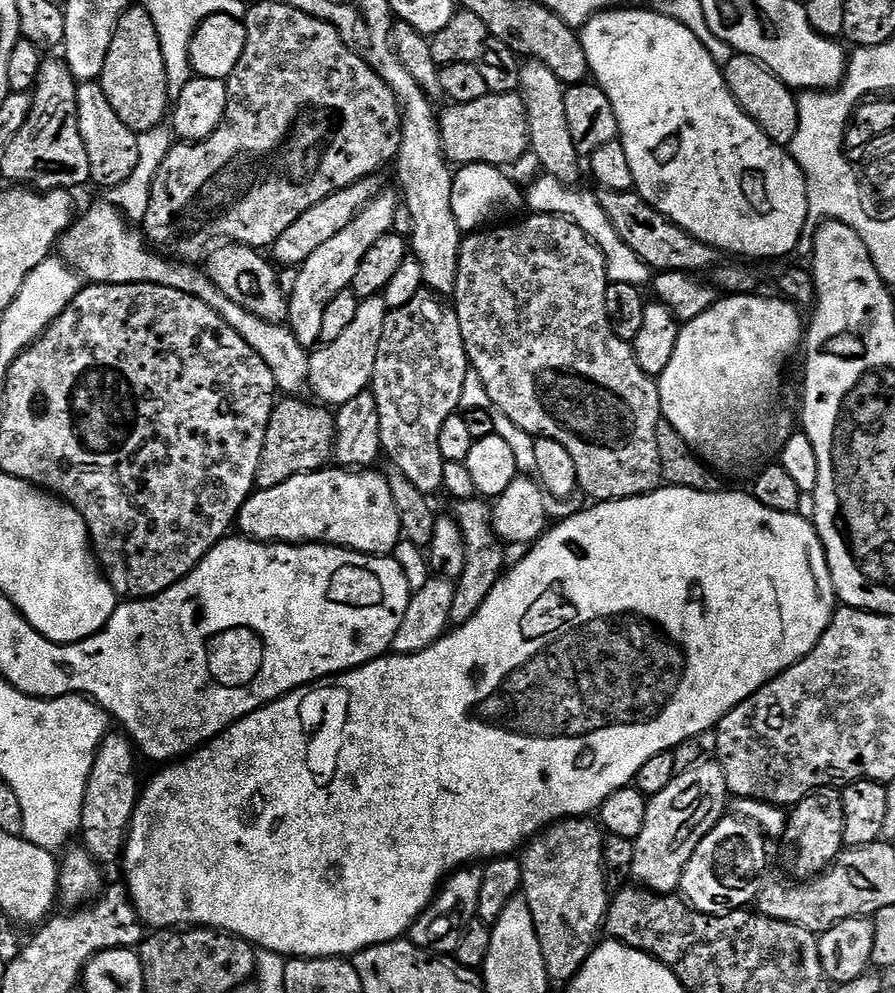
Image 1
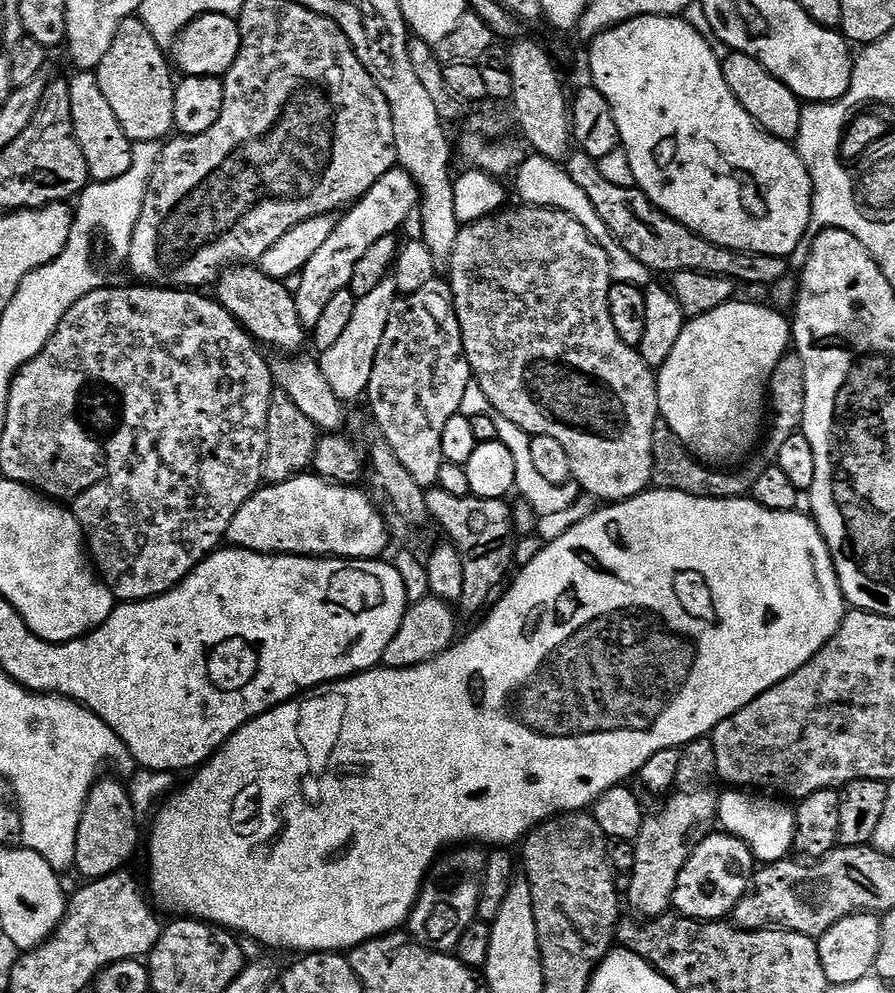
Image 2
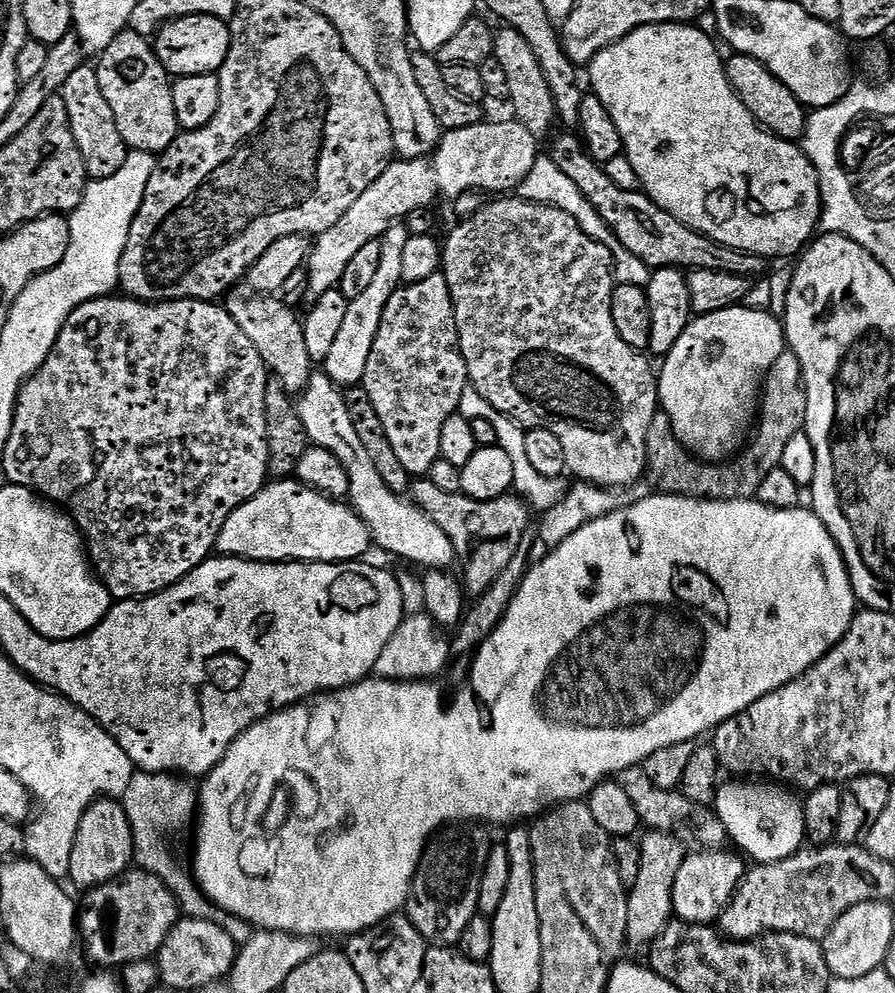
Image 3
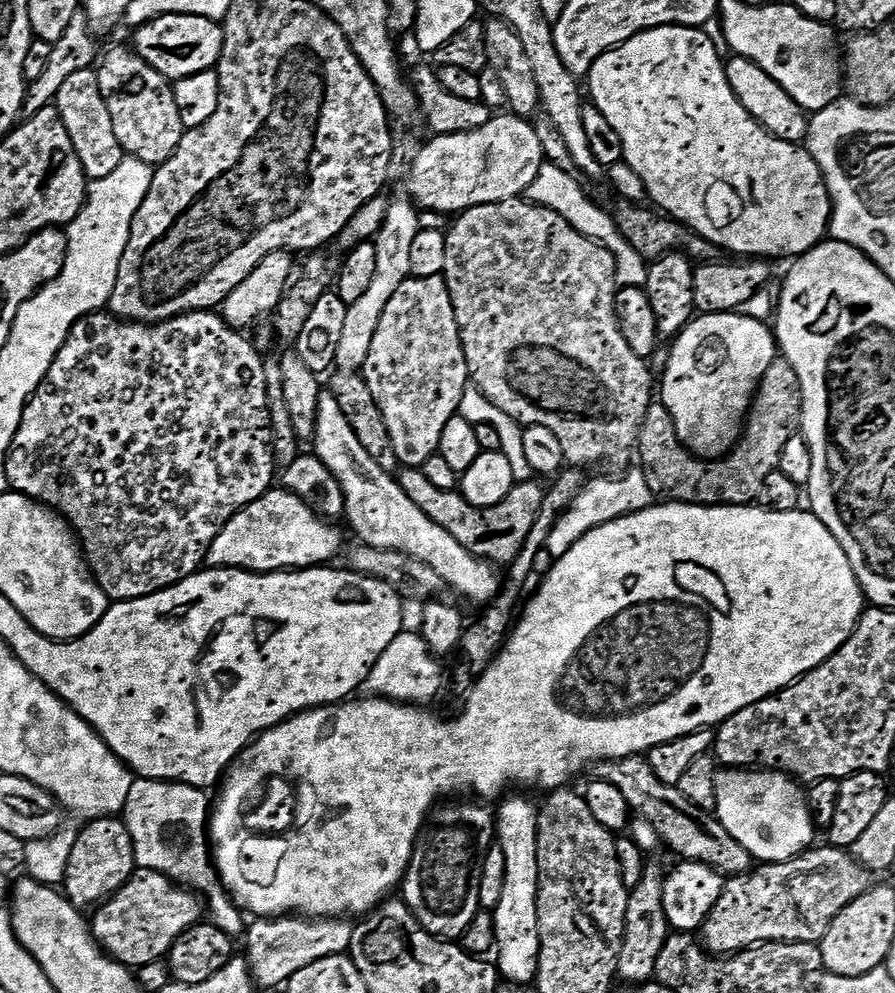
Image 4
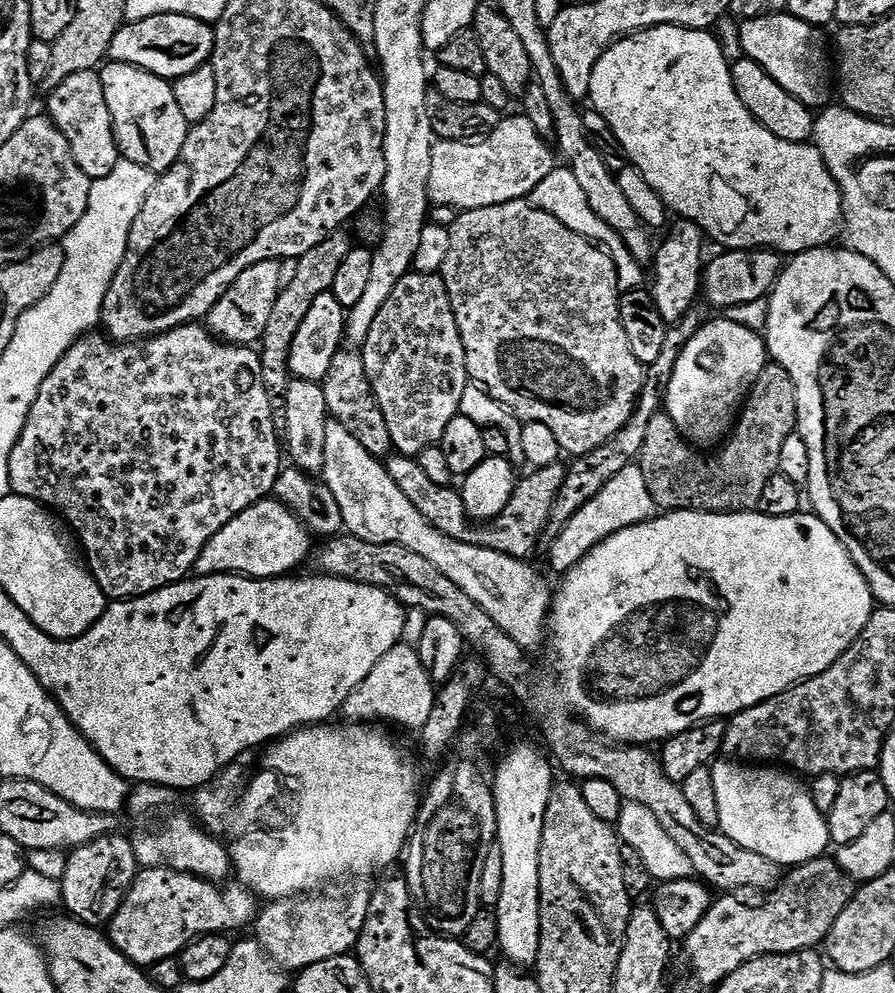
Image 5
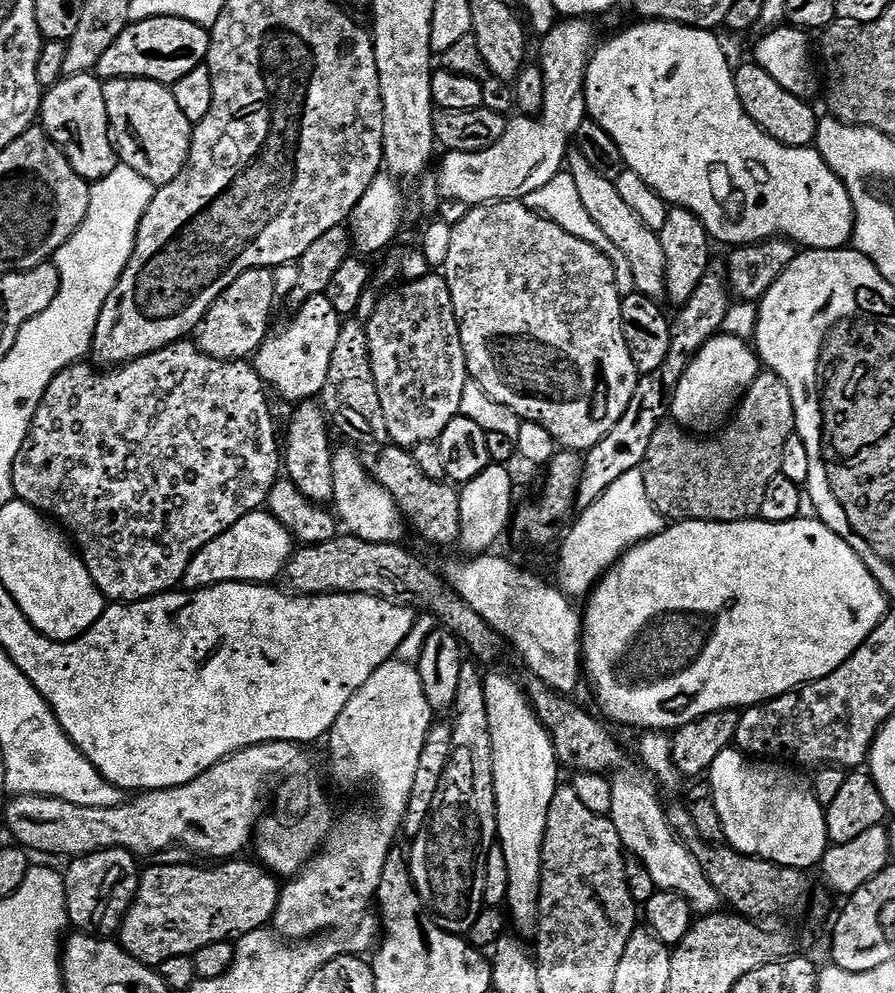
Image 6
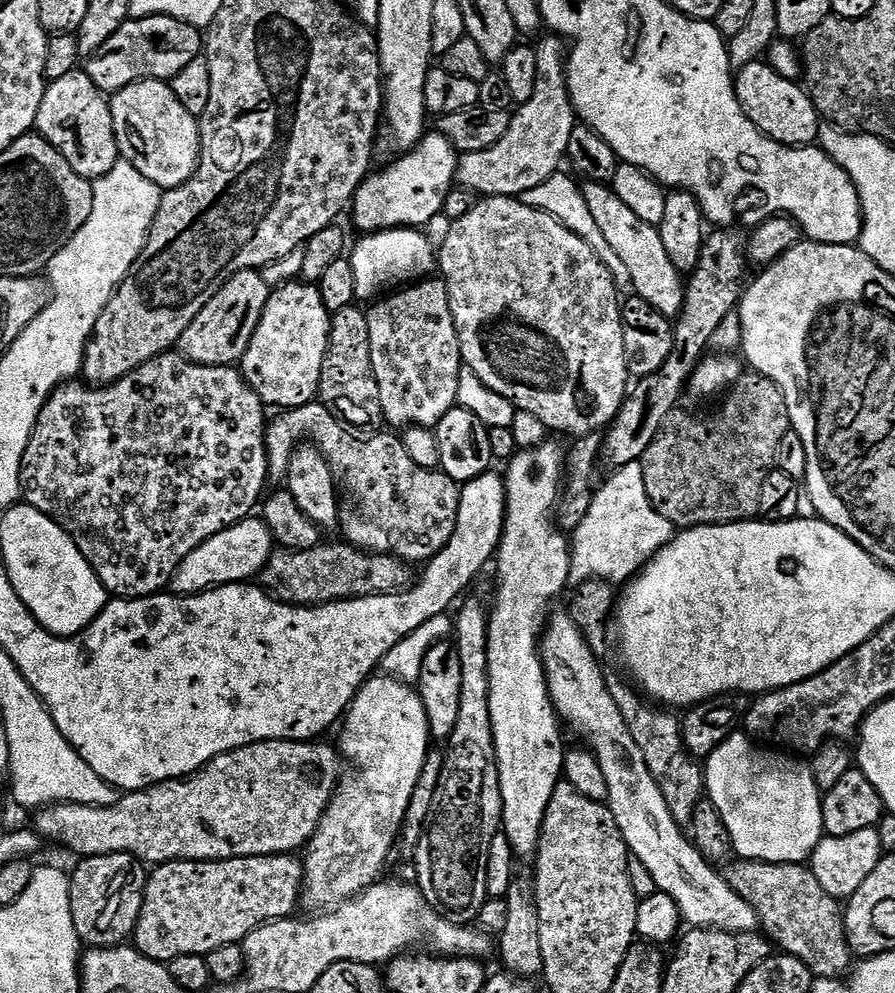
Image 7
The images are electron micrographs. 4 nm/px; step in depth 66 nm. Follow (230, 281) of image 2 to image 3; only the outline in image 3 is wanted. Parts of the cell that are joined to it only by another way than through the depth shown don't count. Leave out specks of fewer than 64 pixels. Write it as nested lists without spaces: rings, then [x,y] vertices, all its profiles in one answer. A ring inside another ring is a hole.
[[[237,286],[227,293],[226,307],[234,322],[238,322],[242,334],[254,342],[254,350],[258,350],[269,373],[282,382],[289,396],[296,398],[308,387],[308,379],[314,371],[314,361],[306,350],[301,317],[296,317],[295,310],[290,305],[283,304],[280,298],[276,294],[257,294],[247,286]]]

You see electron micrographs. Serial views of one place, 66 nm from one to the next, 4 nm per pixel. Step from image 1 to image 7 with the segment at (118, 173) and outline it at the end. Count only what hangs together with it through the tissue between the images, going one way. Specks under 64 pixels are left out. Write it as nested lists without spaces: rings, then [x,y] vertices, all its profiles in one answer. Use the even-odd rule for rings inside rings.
[[[87,71],[71,72],[66,78],[53,80],[45,87],[35,131],[86,180],[99,180],[120,160],[111,103],[105,93],[94,86]]]

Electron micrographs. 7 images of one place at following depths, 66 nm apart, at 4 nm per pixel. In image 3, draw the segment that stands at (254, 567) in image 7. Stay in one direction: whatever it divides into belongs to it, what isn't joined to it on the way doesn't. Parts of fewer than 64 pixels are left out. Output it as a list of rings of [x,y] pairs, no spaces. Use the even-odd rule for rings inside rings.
[[[276,478],[226,518],[215,551],[222,556],[261,560],[267,564],[343,564],[367,557],[364,555],[373,544],[366,522],[362,522],[351,503],[331,500],[295,478]]]

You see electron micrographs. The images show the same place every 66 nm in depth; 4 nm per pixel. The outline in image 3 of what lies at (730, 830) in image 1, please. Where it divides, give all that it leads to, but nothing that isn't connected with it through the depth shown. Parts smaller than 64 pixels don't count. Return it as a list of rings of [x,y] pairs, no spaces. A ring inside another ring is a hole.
[[[696,850],[693,856],[692,853],[685,855],[682,870],[678,870],[678,878],[674,878],[674,898],[680,902],[675,905],[674,912],[679,919],[688,924],[707,925],[719,921],[724,908],[746,875],[745,861],[739,855],[724,854],[720,850]],[[683,900],[688,904],[683,904]]]

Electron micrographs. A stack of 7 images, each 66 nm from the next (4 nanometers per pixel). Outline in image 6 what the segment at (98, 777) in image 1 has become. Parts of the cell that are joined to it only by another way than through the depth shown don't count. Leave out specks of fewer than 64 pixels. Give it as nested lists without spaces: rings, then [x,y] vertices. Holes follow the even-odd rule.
[[[124,848],[91,852],[89,856],[77,856],[69,863],[72,865],[63,877],[68,919],[73,929],[101,938],[112,938],[119,933],[130,906],[136,901],[140,885],[141,869],[136,868],[136,863],[137,857]]]

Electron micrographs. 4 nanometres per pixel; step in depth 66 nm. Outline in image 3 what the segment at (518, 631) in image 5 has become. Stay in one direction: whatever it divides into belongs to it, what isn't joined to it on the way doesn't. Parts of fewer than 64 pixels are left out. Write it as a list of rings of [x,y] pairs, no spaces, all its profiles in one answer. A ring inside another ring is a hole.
[[[313,371],[308,379],[308,387],[300,393],[295,406],[309,441],[315,447],[330,450],[330,454],[342,462],[350,478],[347,499],[362,522],[366,522],[375,547],[380,547],[392,556],[401,556],[412,564],[424,564],[425,569],[451,569],[451,564],[455,565],[458,557],[450,538],[442,534],[439,526],[434,526],[434,522],[422,509],[409,503],[401,493],[392,492],[390,486],[382,482],[382,474],[378,474],[370,454],[366,454],[362,441],[358,438],[358,430],[354,430],[354,421],[350,419],[350,410],[346,410],[341,385],[334,383],[327,372]]]

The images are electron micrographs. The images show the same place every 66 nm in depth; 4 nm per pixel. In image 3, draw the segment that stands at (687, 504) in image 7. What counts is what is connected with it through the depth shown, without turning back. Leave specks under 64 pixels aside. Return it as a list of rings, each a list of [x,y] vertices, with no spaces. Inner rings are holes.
[[[785,350],[778,362],[764,373],[758,423],[750,443],[739,455],[727,462],[705,462],[693,456],[674,434],[672,419],[660,410],[654,422],[650,422],[650,430],[646,430],[647,479],[657,493],[666,496],[689,496],[691,500],[751,500],[766,474],[779,468],[786,445],[794,434],[804,431],[805,422],[806,386],[802,362],[798,362],[792,351]]]

